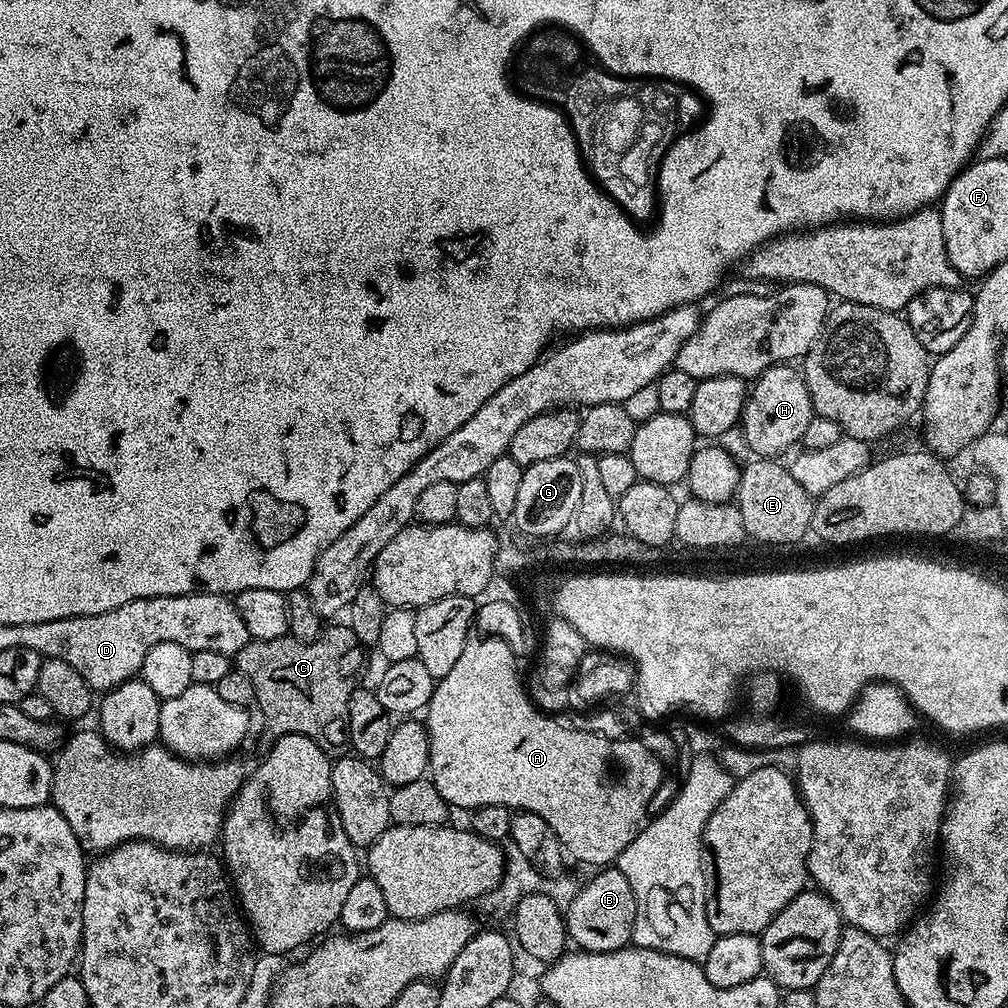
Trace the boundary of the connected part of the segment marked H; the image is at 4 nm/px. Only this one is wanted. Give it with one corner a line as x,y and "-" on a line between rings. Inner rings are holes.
787,363
776,364
751,381
748,401
744,404
742,427
749,453
760,458
776,458
787,448
795,449
803,441
806,426
810,426
812,403
806,382
799,371

